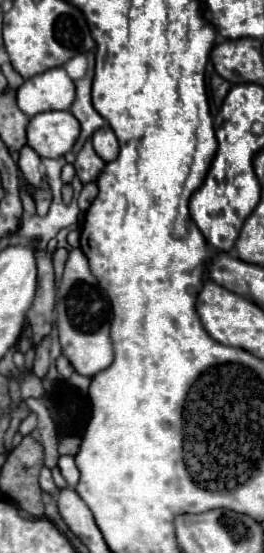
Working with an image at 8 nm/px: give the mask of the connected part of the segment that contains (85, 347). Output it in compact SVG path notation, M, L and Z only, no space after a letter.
M71 249L65 271L57 289L57 331L63 347L63 355L71 361L77 373L93 377L95 373L107 369L113 361L113 347L109 339L111 325L111 305L103 295L97 279L91 275L87 257L81 249Z

